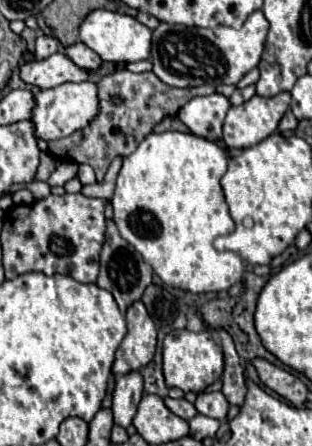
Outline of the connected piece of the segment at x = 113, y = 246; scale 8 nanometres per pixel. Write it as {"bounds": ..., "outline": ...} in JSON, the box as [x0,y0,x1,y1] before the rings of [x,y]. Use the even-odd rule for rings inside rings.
{"bounds":[97,219,153,313],"outline":[[[107,219],[107,233],[105,233],[105,245],[101,249],[101,271],[99,271],[99,279],[97,285],[105,291],[109,291],[117,305],[119,311],[125,313],[129,309],[129,305],[133,305],[133,301],[139,301],[145,287],[151,283],[153,271],[149,265],[145,265],[145,261],[141,259],[141,255],[119,235],[115,223],[111,219]]]}

